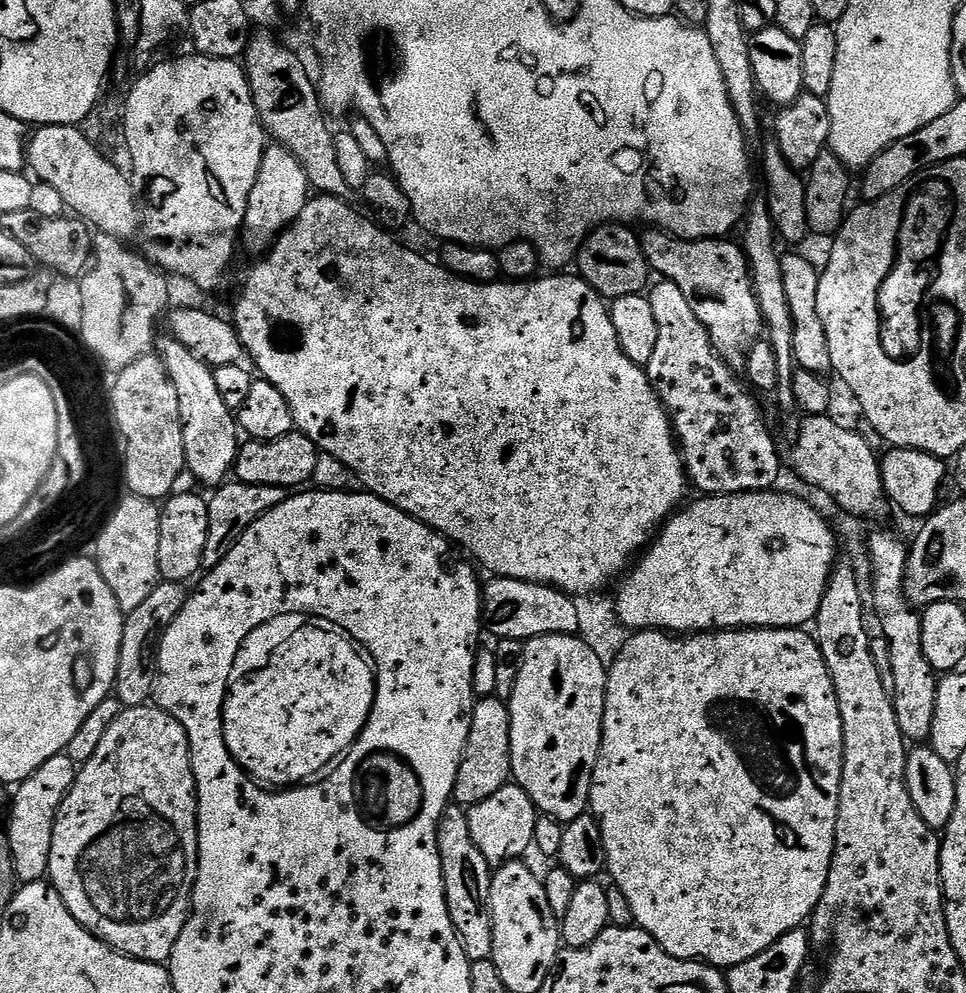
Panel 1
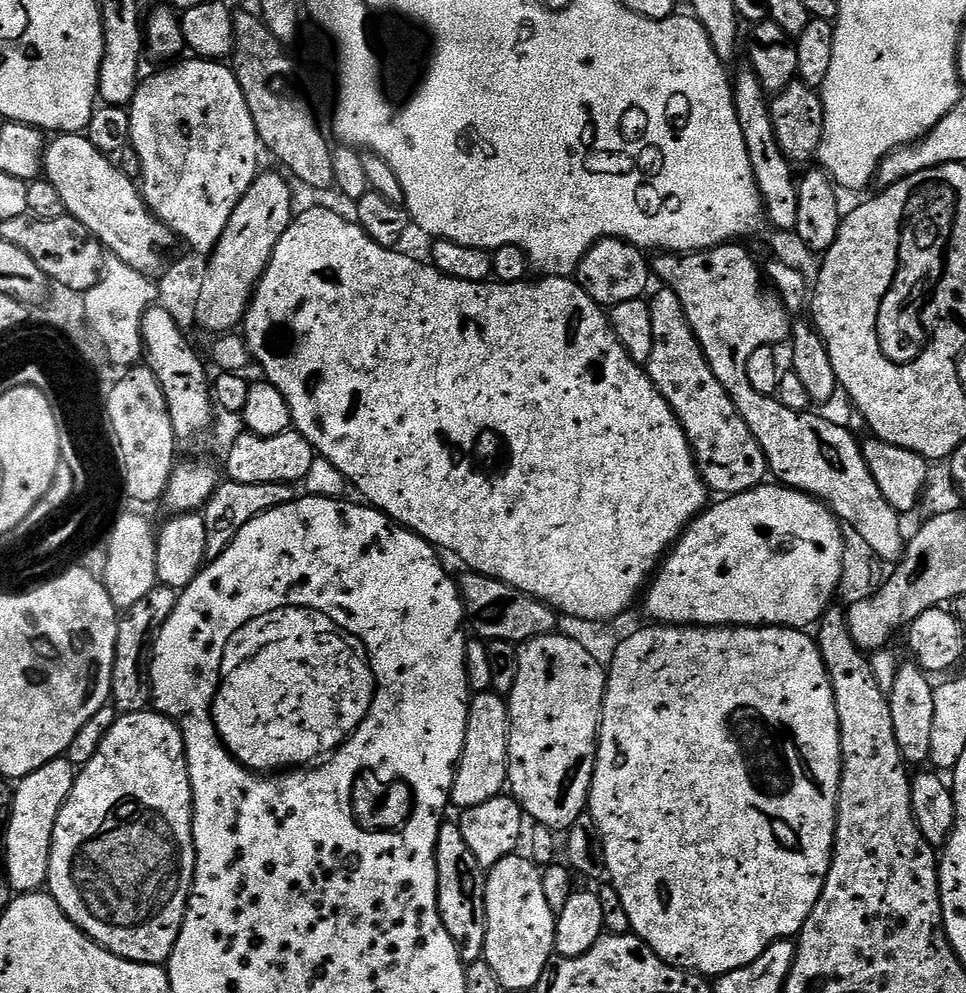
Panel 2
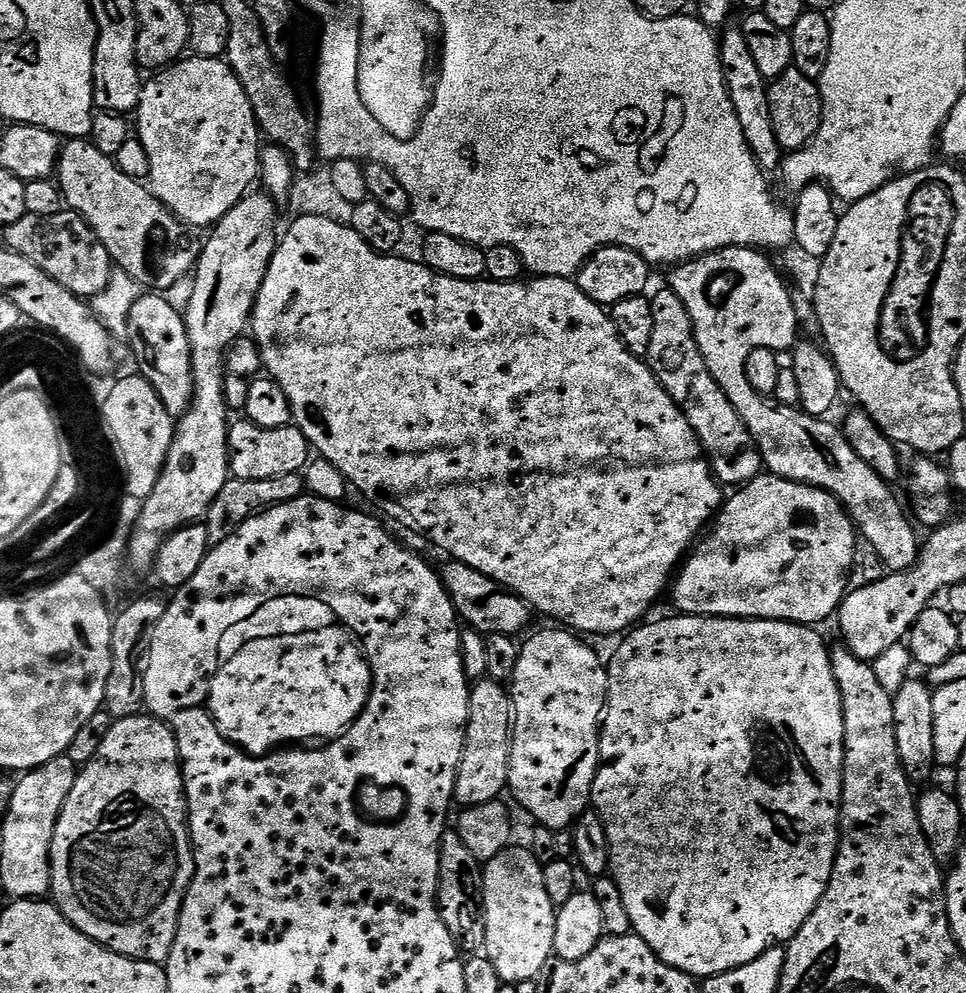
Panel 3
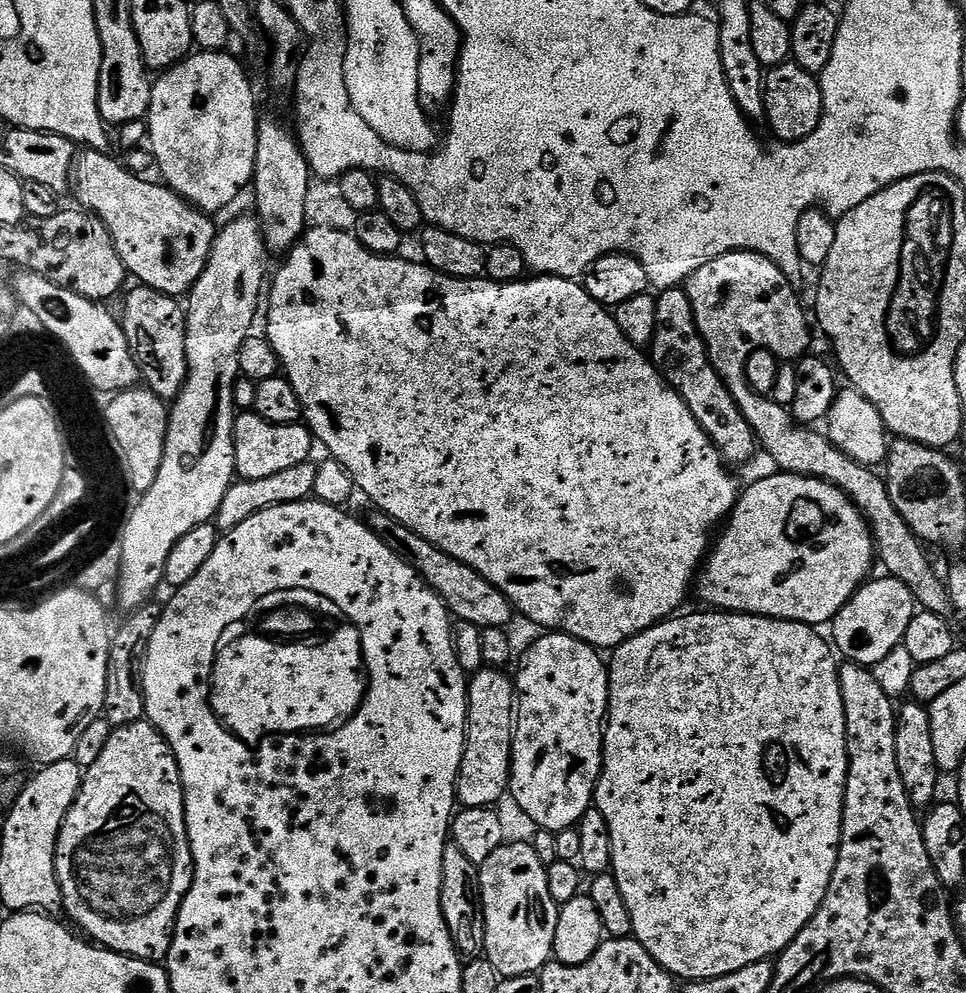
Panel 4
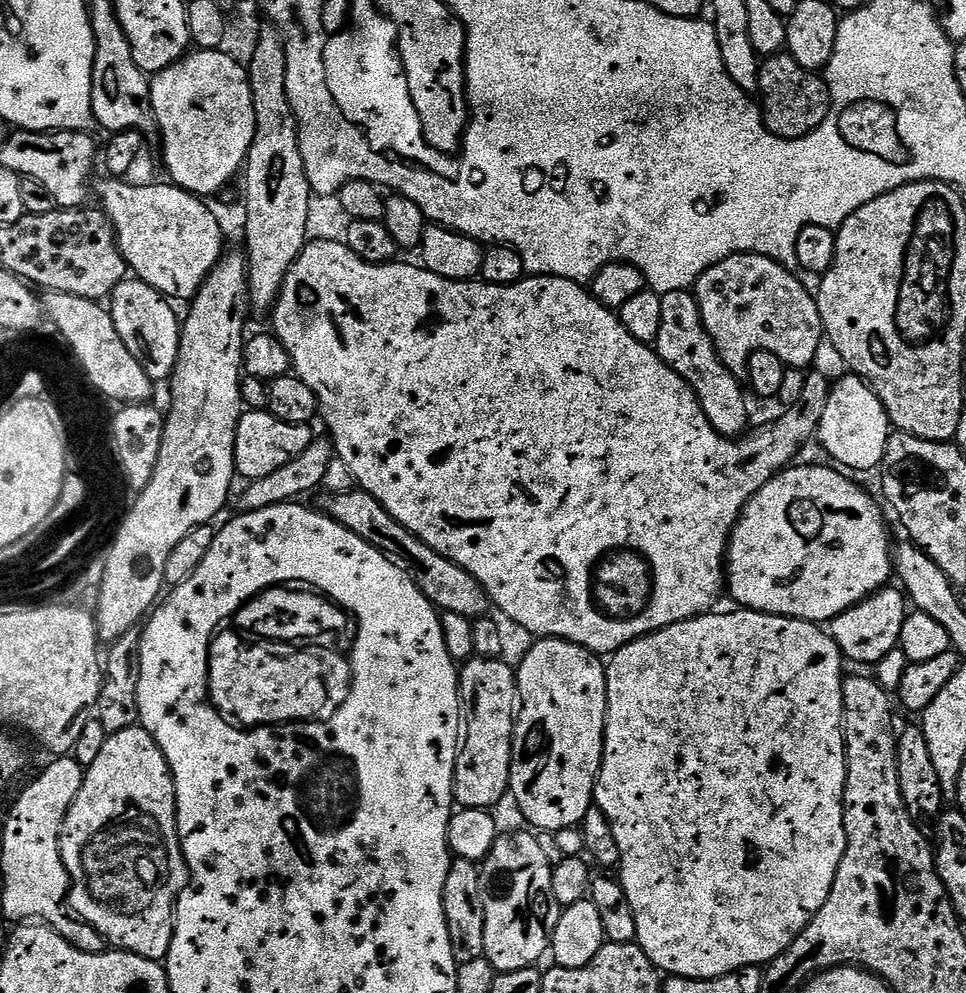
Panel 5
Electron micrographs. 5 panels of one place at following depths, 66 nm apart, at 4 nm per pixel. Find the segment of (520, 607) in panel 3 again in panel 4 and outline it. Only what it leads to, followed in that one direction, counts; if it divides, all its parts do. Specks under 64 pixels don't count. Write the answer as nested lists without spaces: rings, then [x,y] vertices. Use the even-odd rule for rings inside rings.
[[[379,510],[373,511],[373,513],[372,517],[367,517],[368,527],[374,534],[378,534],[378,538],[382,538],[382,542],[386,542],[386,546],[390,546],[390,550],[394,550],[394,554],[398,554],[398,558],[402,558],[407,564],[414,566],[414,570],[420,573],[425,582],[440,595],[442,602],[448,607],[449,613],[456,620],[474,622],[474,626],[478,626],[482,630],[508,626],[512,616],[514,617],[514,609],[506,598],[506,594],[502,594],[502,590],[498,590],[490,581],[482,578],[482,574],[478,574],[478,570],[458,562],[458,558],[446,554],[441,548],[434,547],[430,542],[426,542],[426,538],[414,534],[414,530],[402,526],[386,513]]]

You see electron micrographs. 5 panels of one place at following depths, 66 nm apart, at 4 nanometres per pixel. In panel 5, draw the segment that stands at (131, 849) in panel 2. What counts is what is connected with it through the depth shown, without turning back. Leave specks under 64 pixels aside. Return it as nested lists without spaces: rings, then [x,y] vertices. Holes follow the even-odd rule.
[[[139,726],[127,728],[109,735],[106,746],[102,746],[98,758],[94,758],[94,762],[85,771],[82,790],[78,790],[78,798],[74,798],[74,802],[66,814],[64,827],[60,830],[60,853],[70,881],[67,903],[70,905],[71,911],[73,908],[98,935],[105,936],[112,943],[109,945],[113,949],[133,952],[135,956],[141,956],[147,960],[167,961],[172,941],[176,902],[188,884],[188,867],[180,849],[180,835],[176,829],[176,787],[172,771],[158,746],[158,742],[154,742],[154,738],[144,728]]]

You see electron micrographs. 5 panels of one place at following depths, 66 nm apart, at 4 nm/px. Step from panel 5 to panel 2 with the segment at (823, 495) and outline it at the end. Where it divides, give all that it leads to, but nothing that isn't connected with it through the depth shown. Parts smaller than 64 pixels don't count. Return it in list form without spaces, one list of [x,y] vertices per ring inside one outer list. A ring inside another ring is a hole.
[[[765,482],[749,492],[734,492],[717,500],[684,529],[684,535],[665,555],[647,585],[651,619],[681,626],[783,626],[808,630],[811,624],[819,625],[846,571],[845,529],[831,507],[779,482]]]

